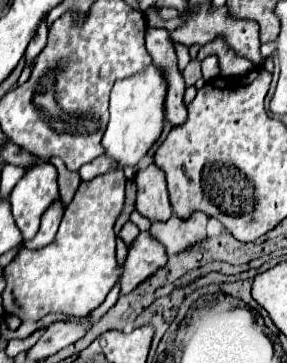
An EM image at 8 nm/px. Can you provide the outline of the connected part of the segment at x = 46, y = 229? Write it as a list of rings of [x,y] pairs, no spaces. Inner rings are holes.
[[[55,201],[55,203],[45,211],[37,235],[35,235],[31,241],[23,241],[23,247],[35,251],[35,249],[41,249],[41,247],[49,245],[49,243],[55,239],[59,221],[61,221],[61,217],[63,217],[63,209],[65,209],[65,207],[61,205],[61,201]]]

